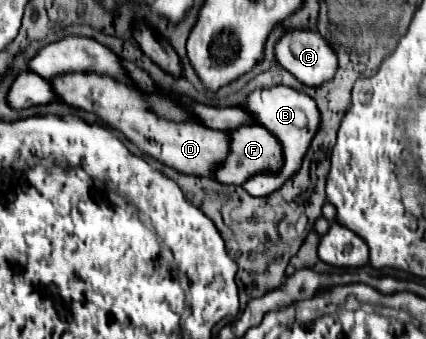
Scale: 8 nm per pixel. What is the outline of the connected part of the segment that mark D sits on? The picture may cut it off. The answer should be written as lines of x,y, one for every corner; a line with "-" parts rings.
74,72
68,76
56,76
50,80
50,84
60,102
100,116
104,124
120,130
144,154
160,160
162,164
178,172
194,176
212,176
214,168
228,154
228,132
210,130
196,122
174,122
168,118
160,118
156,112
152,112
152,106
148,106
148,102
134,88
112,80
112,76

